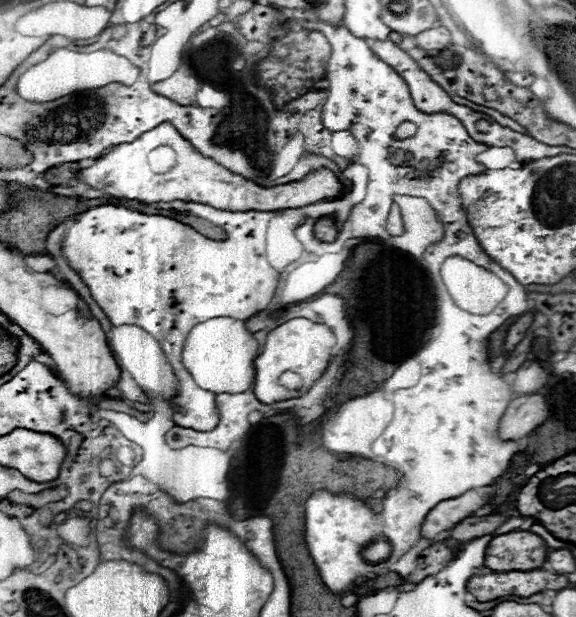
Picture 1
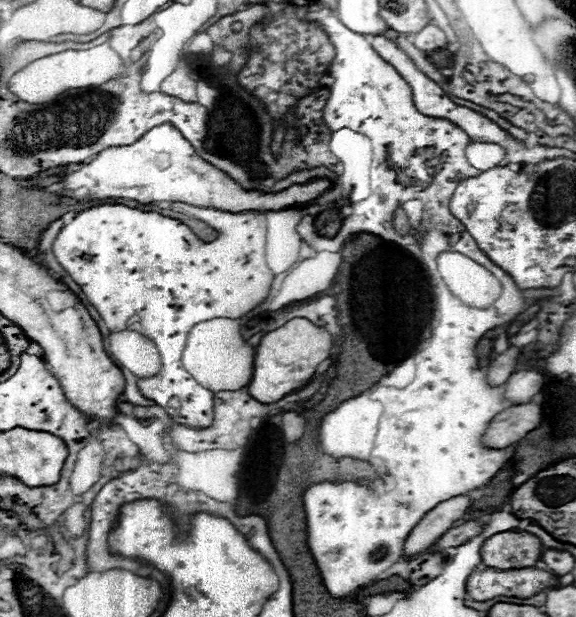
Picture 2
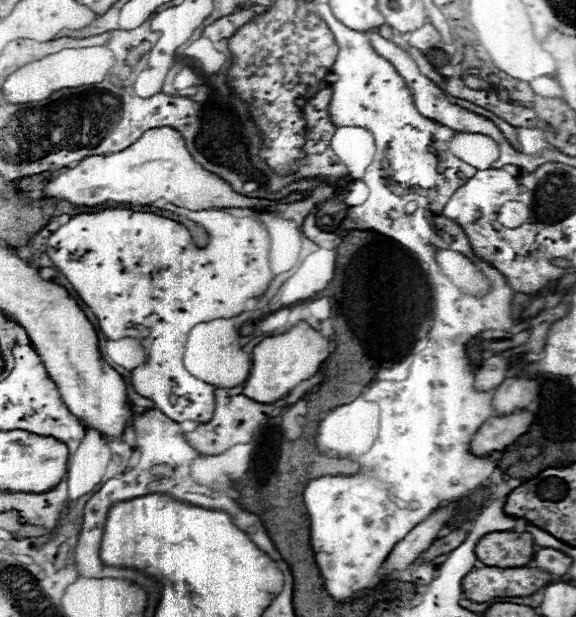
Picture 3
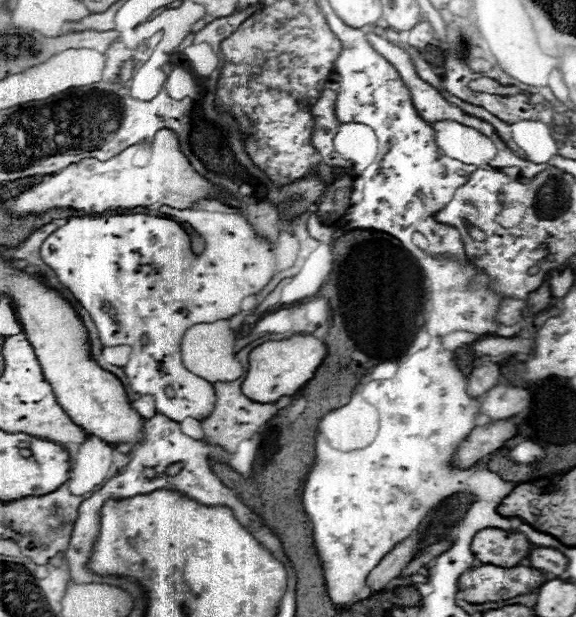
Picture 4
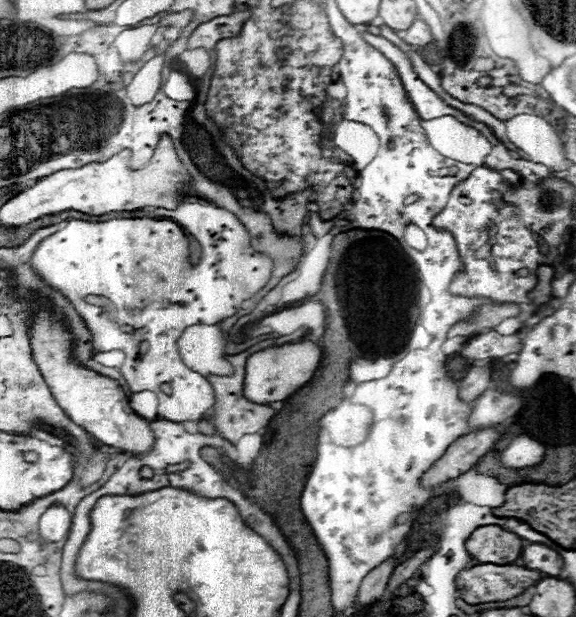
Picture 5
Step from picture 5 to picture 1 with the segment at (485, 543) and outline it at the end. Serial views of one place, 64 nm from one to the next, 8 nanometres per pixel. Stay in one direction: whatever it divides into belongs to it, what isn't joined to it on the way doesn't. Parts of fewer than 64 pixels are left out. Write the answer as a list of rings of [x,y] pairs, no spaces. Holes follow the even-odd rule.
[[[508,532],[490,540],[484,566],[490,570],[536,570],[546,562],[548,546],[532,532]]]

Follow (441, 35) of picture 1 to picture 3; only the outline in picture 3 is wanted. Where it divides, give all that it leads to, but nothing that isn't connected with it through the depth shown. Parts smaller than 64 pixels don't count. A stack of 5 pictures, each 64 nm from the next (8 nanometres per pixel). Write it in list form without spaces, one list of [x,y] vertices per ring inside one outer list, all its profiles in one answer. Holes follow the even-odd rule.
[[[424,24],[422,28],[416,28],[408,34],[408,44],[418,50],[430,50],[440,42],[440,34],[432,24]]]

